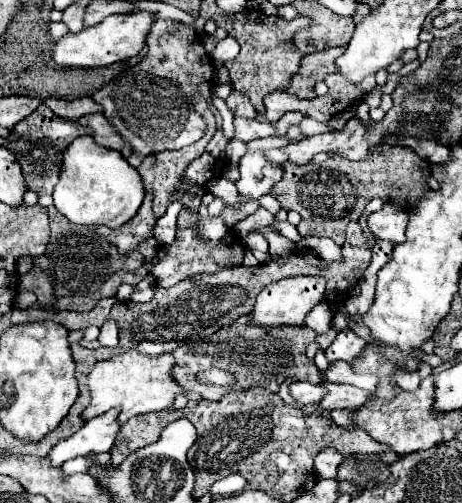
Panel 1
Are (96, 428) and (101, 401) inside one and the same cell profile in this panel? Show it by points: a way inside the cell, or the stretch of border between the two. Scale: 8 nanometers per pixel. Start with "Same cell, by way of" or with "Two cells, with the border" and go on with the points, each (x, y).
Two cells, with the border (84, 422), (90, 421), (91, 419), (98, 417), (99, 415), (103, 415), (103, 413), (106, 413), (111, 409), (119, 409), (117, 421), (122, 426)

